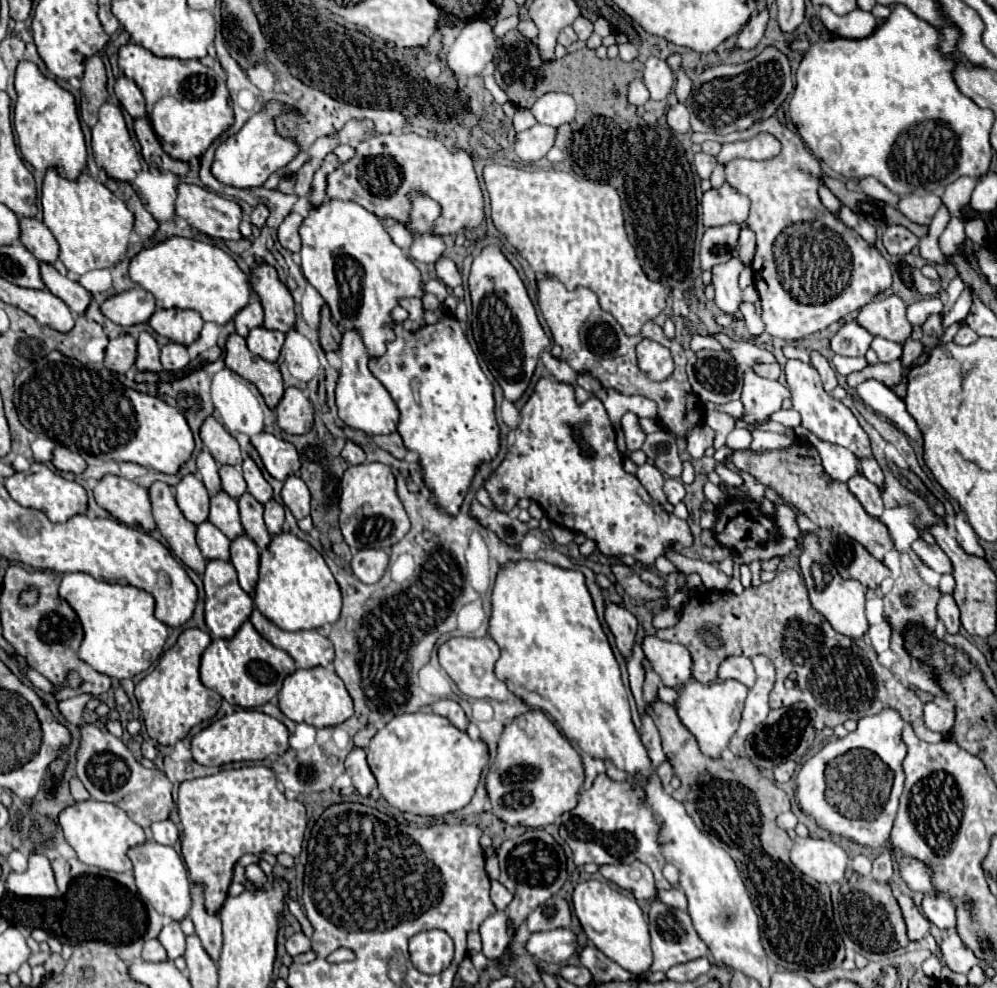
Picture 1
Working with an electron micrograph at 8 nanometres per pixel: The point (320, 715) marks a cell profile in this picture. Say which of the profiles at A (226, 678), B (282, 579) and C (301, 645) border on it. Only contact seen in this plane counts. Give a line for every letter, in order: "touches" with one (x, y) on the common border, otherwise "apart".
A: touches (283, 681)
B: apart
C: touches (313, 667)

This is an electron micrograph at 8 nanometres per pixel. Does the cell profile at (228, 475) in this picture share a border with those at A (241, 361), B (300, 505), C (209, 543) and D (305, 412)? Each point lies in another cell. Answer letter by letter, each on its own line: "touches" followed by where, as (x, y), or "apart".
A: apart
B: apart
C: apart
D: apart

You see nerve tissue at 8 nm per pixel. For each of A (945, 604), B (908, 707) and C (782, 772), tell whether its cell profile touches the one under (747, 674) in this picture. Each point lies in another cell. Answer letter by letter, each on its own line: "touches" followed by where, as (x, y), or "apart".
A: apart
B: touches (735, 655)
C: apart

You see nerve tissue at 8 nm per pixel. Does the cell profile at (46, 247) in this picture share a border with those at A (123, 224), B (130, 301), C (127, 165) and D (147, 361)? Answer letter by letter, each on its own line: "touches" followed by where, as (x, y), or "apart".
A: touches (52, 235)
B: apart
C: apart
D: apart

